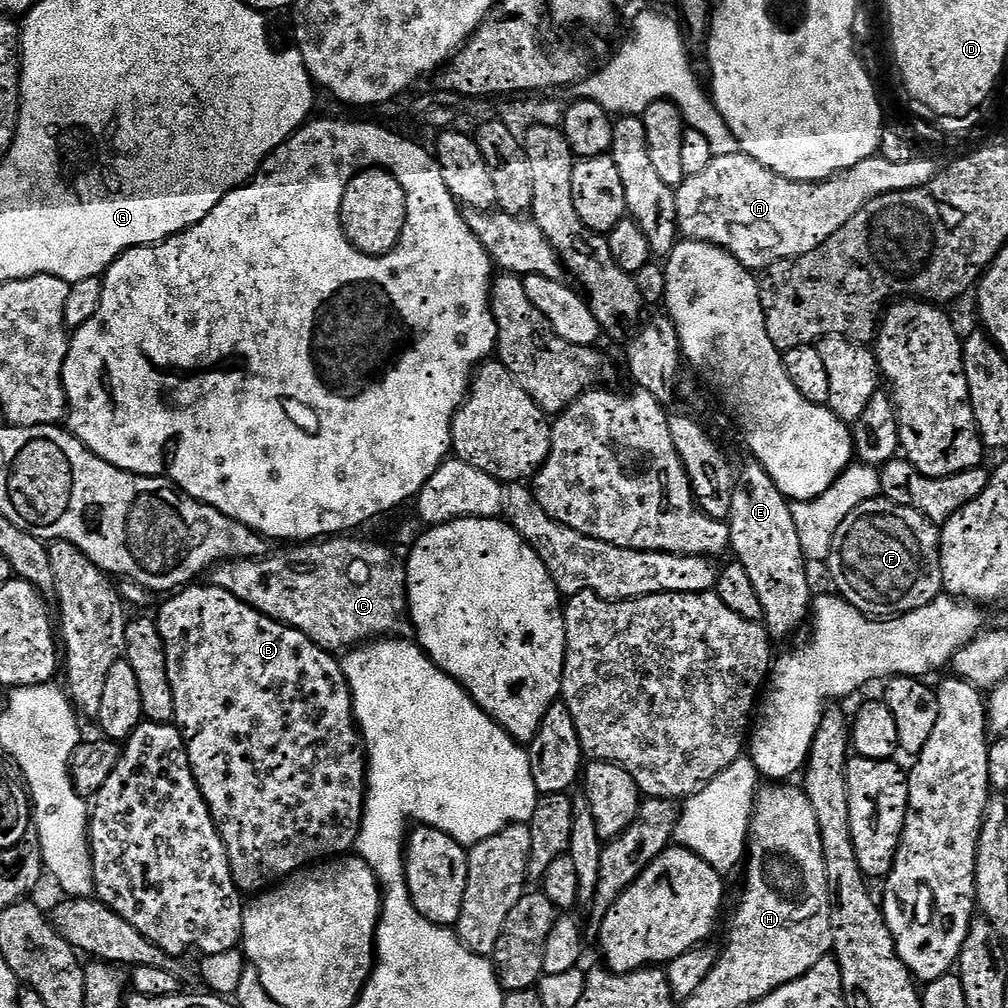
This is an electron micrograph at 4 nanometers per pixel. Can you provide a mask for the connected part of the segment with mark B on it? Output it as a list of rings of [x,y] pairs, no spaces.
[[[188,586],[175,594],[169,595],[168,600],[160,608],[160,616],[155,617],[156,625],[160,631],[160,637],[164,643],[164,653],[166,654],[166,670],[168,671],[168,681],[172,687],[172,697],[174,698],[174,710],[176,715],[174,723],[184,736],[184,743],[188,746],[188,761],[192,767],[192,773],[196,779],[196,784],[200,788],[200,793],[204,795],[204,801],[208,803],[208,813],[212,815],[212,821],[220,832],[220,837],[224,843],[224,848],[228,851],[228,864],[232,868],[232,880],[240,889],[241,893],[259,894],[285,880],[289,876],[299,873],[301,868],[309,867],[317,862],[331,860],[338,856],[351,853],[356,846],[356,839],[360,833],[360,824],[364,821],[364,798],[366,795],[366,749],[364,741],[360,735],[360,729],[356,722],[356,714],[352,711],[352,691],[348,689],[348,679],[344,676],[344,670],[339,659],[335,660],[331,651],[318,647],[306,634],[302,634],[297,628],[291,628],[288,624],[279,624],[277,620],[272,620],[268,616],[263,616],[256,608],[251,608],[249,604],[244,604],[234,594],[215,586],[208,588],[196,588]]]

